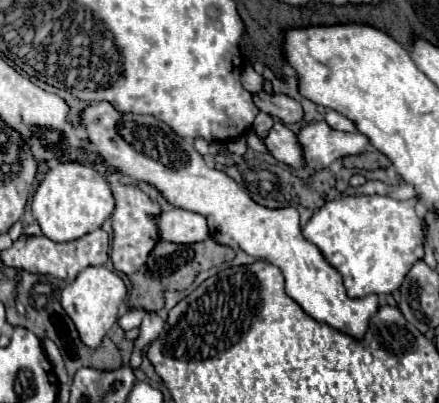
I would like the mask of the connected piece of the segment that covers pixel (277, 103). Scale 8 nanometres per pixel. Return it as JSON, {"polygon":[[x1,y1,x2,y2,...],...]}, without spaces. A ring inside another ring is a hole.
{"polygon":[[265,91,253,95,255,105,265,111,267,115,279,117,283,123,301,123,303,121,303,107,287,97,287,95,269,95]]}

